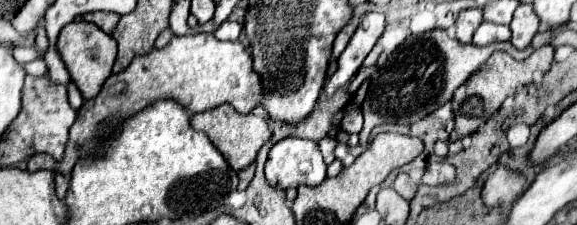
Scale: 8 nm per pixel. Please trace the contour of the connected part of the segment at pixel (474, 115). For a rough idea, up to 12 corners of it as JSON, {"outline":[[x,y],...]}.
{"outline":[[550,45],[524,61],[494,53],[454,93],[450,141],[472,135],[534,73],[548,73]]}

